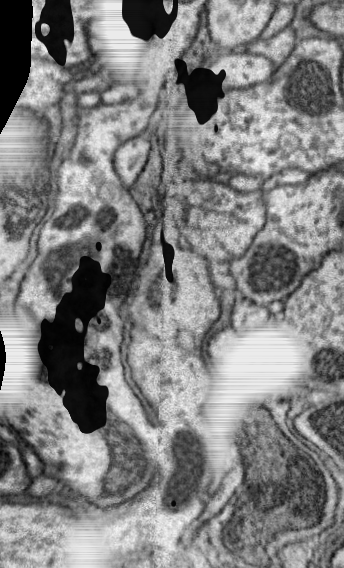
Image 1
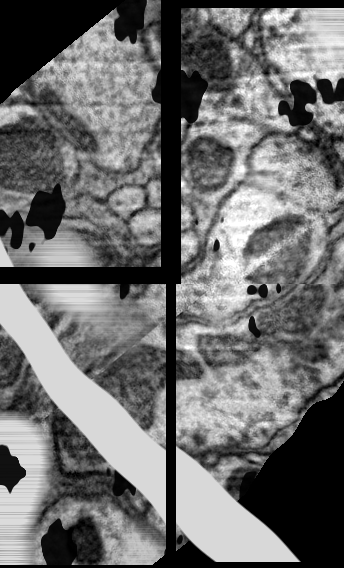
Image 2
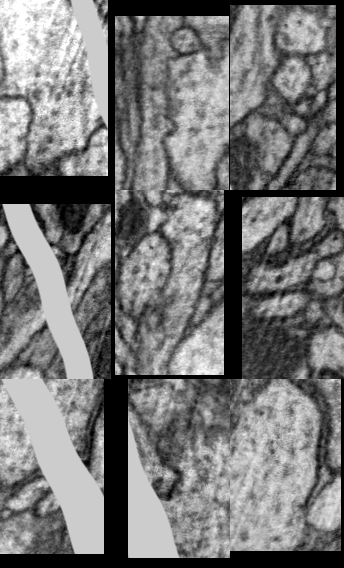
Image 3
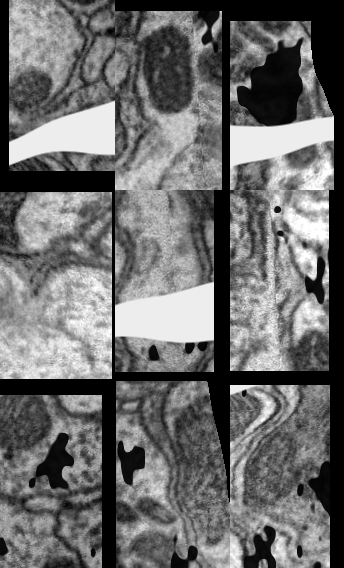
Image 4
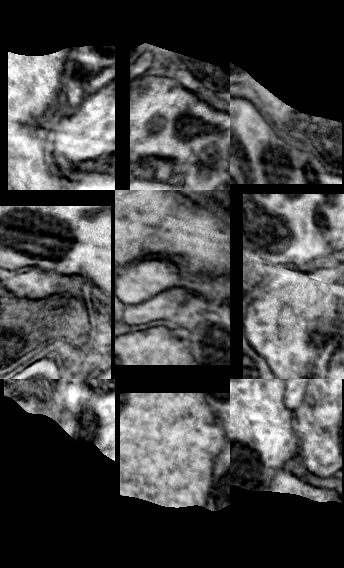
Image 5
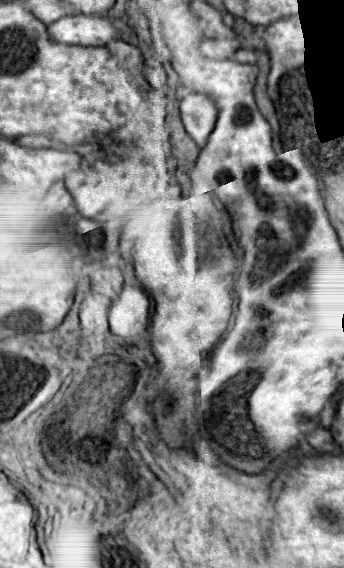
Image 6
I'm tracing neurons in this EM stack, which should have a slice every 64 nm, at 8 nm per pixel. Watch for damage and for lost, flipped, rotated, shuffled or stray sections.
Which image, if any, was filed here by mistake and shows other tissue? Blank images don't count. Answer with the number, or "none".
3

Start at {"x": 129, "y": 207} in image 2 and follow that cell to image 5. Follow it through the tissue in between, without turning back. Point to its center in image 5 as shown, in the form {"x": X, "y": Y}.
{"x": 163, "y": 305}

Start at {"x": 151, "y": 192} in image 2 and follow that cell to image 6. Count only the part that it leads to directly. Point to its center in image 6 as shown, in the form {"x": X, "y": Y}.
{"x": 108, "y": 281}

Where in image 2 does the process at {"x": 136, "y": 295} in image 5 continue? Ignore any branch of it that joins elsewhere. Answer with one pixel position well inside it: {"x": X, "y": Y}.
{"x": 150, "y": 226}

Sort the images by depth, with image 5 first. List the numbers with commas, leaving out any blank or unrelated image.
5, 4, 1, 6, 2

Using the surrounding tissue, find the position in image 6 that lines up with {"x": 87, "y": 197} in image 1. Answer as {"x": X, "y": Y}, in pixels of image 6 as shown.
{"x": 242, "y": 155}

